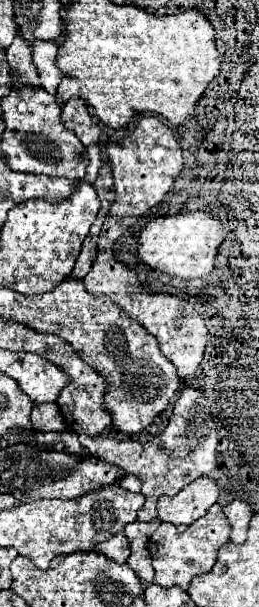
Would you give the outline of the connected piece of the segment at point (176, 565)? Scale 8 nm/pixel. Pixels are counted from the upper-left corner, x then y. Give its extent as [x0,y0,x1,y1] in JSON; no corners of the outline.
[148,502,230,590]

